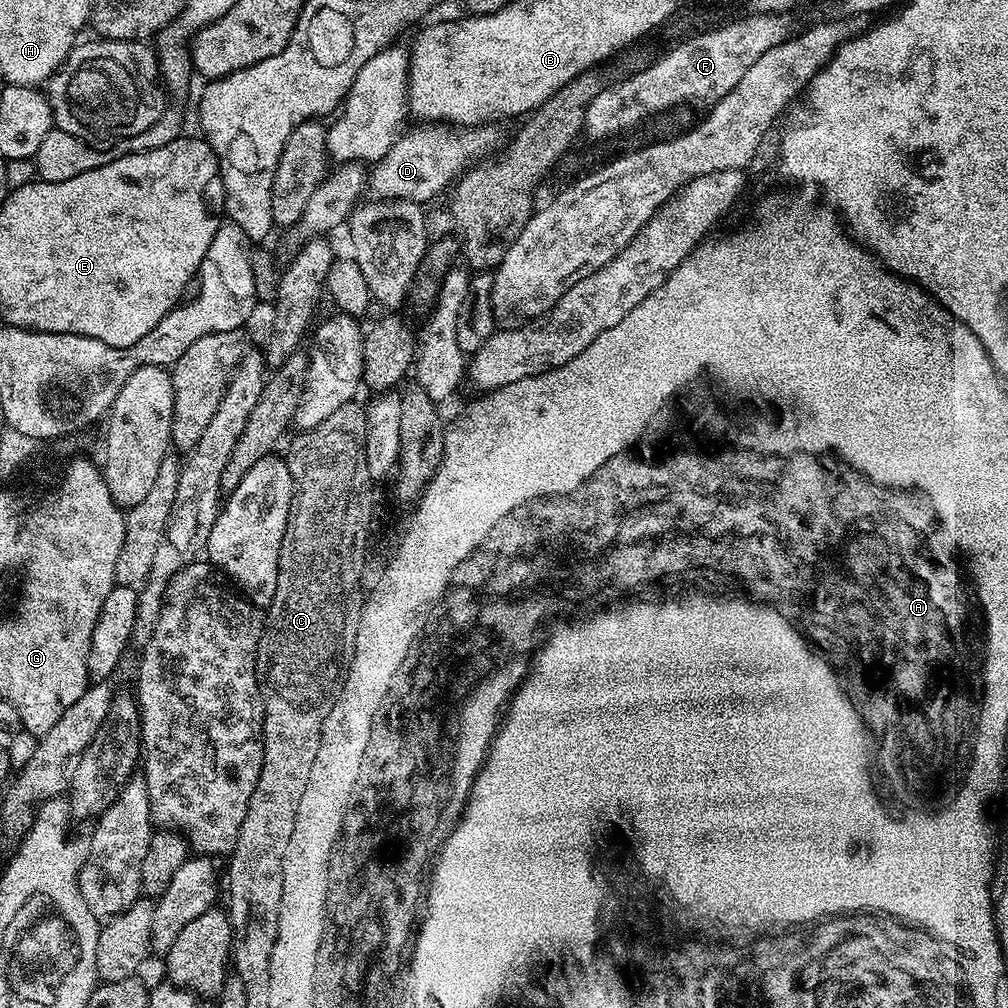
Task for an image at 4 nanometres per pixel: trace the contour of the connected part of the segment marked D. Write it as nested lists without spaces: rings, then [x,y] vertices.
[[[431,121],[415,126],[415,130],[401,133],[390,150],[383,155],[383,158],[373,163],[366,180],[368,192],[369,194],[371,192],[370,196],[373,199],[377,201],[408,200],[421,206],[425,205],[445,189],[446,192],[470,167],[491,157],[494,154],[492,152],[504,140],[499,130],[501,127],[496,124],[481,124],[478,127],[462,128],[457,125],[445,124],[443,121]]]

